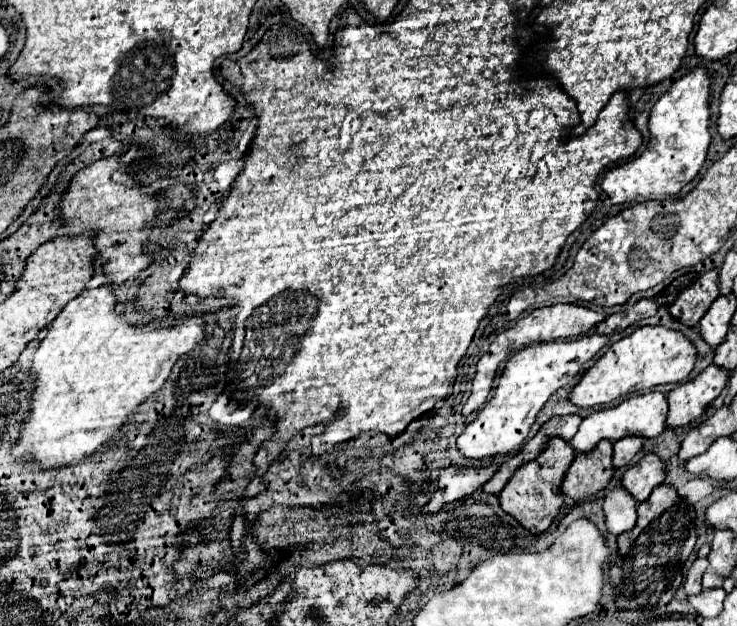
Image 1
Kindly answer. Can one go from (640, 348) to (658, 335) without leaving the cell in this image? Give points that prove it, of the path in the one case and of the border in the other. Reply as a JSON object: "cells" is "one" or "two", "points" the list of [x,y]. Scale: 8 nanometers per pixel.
{"cells":"one","points":[[653,347]]}

